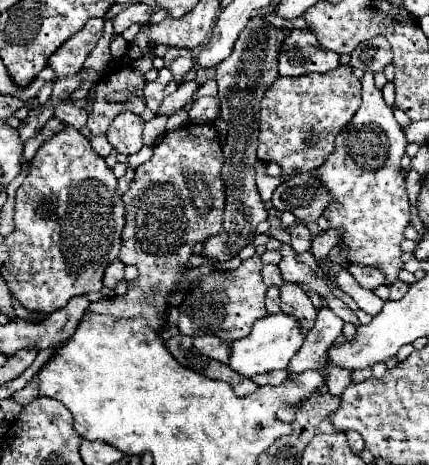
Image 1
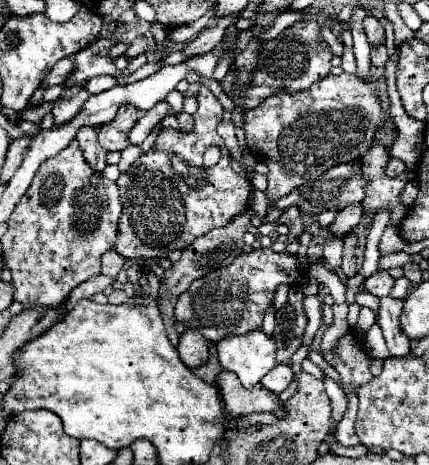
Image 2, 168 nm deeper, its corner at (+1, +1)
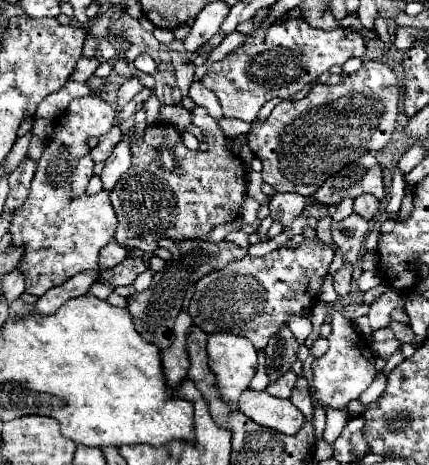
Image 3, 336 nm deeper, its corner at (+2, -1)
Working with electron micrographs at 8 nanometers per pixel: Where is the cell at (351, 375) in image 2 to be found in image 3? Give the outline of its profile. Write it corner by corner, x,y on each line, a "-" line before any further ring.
339,311
331,313
331,325
333,333
329,339
329,349
321,357
313,361
313,381
311,381
311,401
313,405
321,409
347,409
347,403
353,399
359,399
359,395
373,383
377,369
375,369
375,355
365,343
367,339
361,337
353,323
345,319

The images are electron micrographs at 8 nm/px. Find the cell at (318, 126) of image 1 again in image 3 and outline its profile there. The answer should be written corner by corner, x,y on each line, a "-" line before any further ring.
365,61
359,71
343,77
337,85
315,85
311,93
301,101
281,101
265,123
253,123
251,131
251,151
263,163
263,181
269,183
279,193
299,193
313,195
327,177
341,171
341,167
353,163
363,153
379,151
387,145
387,133
395,129
395,119
399,113
401,83
395,71
379,61

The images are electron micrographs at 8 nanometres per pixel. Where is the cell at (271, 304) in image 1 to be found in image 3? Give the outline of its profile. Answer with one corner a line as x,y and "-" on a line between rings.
261,351
261,353
259,353
259,369
257,369
253,381
249,383
249,387
255,389
255,391
261,391
261,389
265,391
267,385
269,385
269,377
267,377
267,373
265,373
265,353

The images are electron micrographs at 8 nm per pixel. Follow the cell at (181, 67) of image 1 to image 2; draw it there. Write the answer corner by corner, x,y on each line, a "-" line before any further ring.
230,15
230,17
222,17
216,27
204,29
196,39
192,39
192,41
182,49
182,53
184,53
186,57
192,57
192,55
202,55
202,53
210,51
214,45
218,45
218,41
222,39
222,35
224,35
226,27
232,23
232,19
234,19
232,15

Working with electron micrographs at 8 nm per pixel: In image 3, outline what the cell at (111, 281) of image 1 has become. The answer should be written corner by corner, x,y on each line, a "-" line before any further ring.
111,239
99,253
99,267
101,269
113,269
127,257
127,249
119,245
115,239

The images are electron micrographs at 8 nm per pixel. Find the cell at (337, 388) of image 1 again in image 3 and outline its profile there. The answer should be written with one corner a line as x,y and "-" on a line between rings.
343,263
343,267
335,273
333,289
340,297
347,295
351,291
351,273
353,273
353,265
351,263

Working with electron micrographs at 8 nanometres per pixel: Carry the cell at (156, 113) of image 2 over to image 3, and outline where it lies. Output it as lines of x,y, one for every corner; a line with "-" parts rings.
125,137
123,141
119,141
115,151
111,153
111,157
105,161
105,167
101,173
101,181
103,181
105,191
111,191
115,187
115,183
119,181
119,177
131,167
129,143
131,143
131,137

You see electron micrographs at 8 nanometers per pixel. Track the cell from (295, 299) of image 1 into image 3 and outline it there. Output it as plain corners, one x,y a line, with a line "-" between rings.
283,327
277,335
273,335
265,347
265,361
267,361
267,375
269,381
275,383
281,375
285,375
293,361
297,361
299,343
293,337
289,327

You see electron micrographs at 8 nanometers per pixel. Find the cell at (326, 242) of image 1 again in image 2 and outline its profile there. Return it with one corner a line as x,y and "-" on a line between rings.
348,205
346,209
338,211
334,223
326,231
334,237
344,237
360,223
360,219
362,219
362,205

